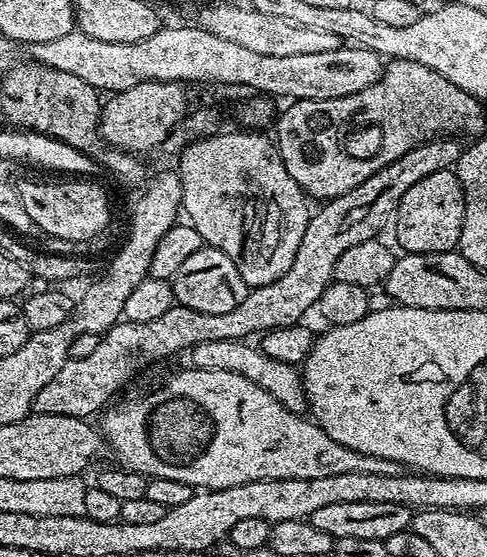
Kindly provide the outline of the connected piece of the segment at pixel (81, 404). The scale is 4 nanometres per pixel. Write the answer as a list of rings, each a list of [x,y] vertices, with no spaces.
[[[453,136],[424,142],[422,146],[411,148],[399,156],[399,160],[387,164],[387,168],[379,168],[379,172],[367,176],[367,180],[351,188],[351,192],[343,192],[343,196],[318,205],[321,207],[318,210],[316,207],[307,224],[307,232],[303,232],[303,240],[299,240],[291,268],[287,268],[287,272],[271,284],[252,287],[243,304],[231,308],[231,312],[195,312],[195,308],[174,304],[169,311],[163,312],[163,316],[149,323],[116,322],[101,335],[95,352],[82,358],[69,357],[65,361],[59,373],[43,387],[43,392],[35,396],[32,413],[89,420],[94,417],[93,413],[96,415],[104,411],[118,397],[117,392],[141,365],[149,366],[180,350],[192,351],[194,346],[207,344],[207,340],[240,342],[252,339],[252,334],[260,336],[280,326],[298,325],[304,319],[301,317],[318,305],[324,290],[334,281],[333,273],[339,256],[363,240],[378,237],[382,233],[380,230],[392,223],[399,200],[403,200],[411,184],[419,184],[419,180],[423,180],[423,176],[431,176],[431,172],[456,167],[463,149],[462,143],[457,142],[460,141]]]

